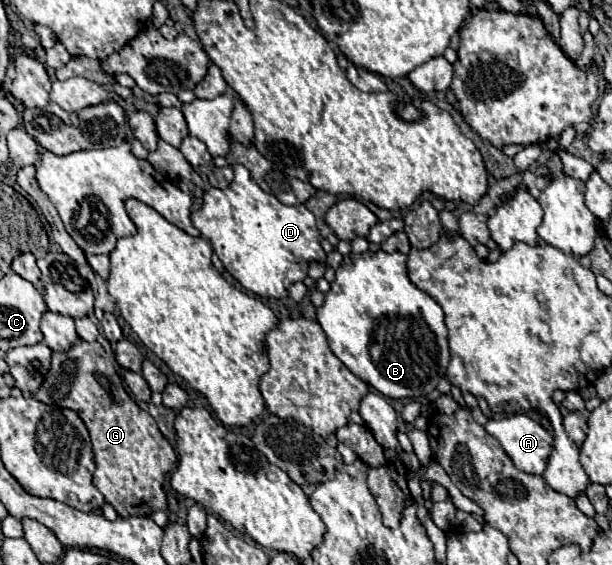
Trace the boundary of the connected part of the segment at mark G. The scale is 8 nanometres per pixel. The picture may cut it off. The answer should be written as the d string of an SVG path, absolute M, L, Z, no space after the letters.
M79 340L71 350L55 352L47 378L33 396L47 406L69 408L81 416L81 420L85 422L85 426L89 430L91 446L93 446L93 454L95 454L93 484L103 494L105 502L117 510L119 516L129 518L129 516L133 516L133 512L135 512L135 516L149 516L151 512L165 510L167 496L163 492L163 482L165 482L165 476L169 474L169 470L175 466L177 454L171 448L171 444L163 438L163 434L159 432L153 416L149 412L141 410L135 404L135 400L131 400L131 396L123 388L119 374L115 372L113 364L111 364L107 352L103 350L103 346L99 342L89 344L89 342Z

